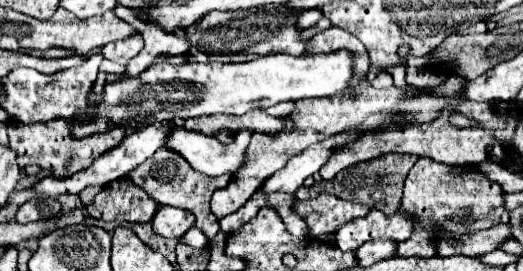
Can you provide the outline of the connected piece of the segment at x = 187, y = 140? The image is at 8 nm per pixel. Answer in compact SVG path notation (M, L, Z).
M175 120L175 126L173 126L165 146L179 152L191 164L193 170L197 170L201 174L207 174L207 176L221 176L221 174L233 174L233 172L237 172L237 168L241 168L241 164L245 164L245 148L249 146L249 138L251 138L251 132L243 130L235 136L233 144L225 146L213 136L205 136L201 132L185 130L183 120Z

